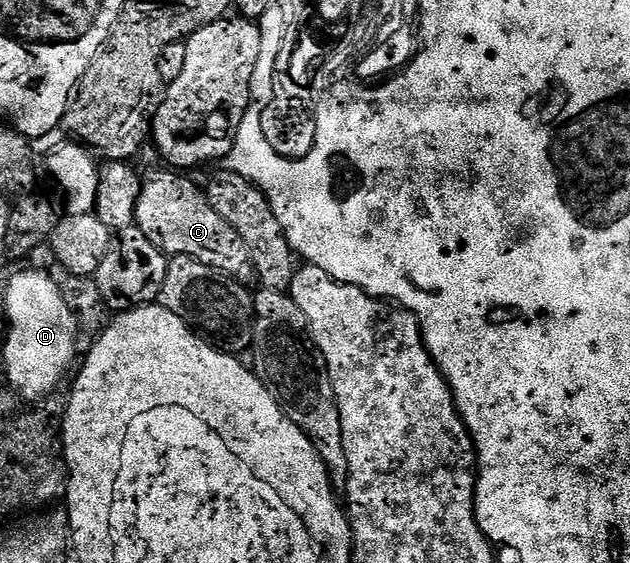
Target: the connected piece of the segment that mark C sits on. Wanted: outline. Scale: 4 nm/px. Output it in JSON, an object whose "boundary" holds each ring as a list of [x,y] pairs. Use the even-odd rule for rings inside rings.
{"boundary":[[[166,168],[142,178],[141,195],[137,199],[135,225],[162,253],[177,257],[194,257],[206,265],[214,265],[216,269],[233,277],[237,281],[251,283],[256,280],[255,268],[249,255],[249,247],[213,211],[207,201],[206,192],[190,181],[190,176],[179,171],[168,171]],[[164,169],[164,170],[163,170]],[[171,172],[171,173],[166,173]]]}

